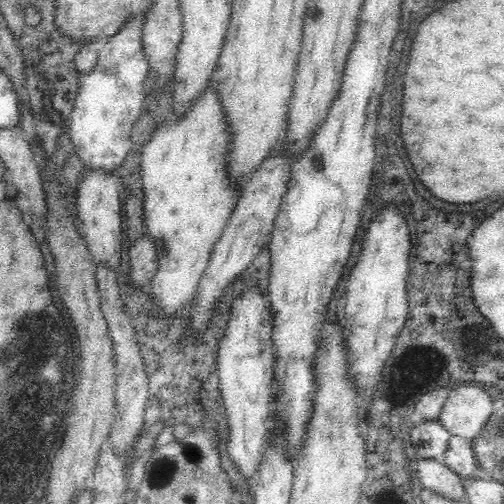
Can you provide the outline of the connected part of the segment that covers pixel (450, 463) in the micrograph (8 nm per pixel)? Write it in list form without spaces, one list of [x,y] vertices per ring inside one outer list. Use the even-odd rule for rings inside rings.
[[[452,435],[448,444],[448,450],[441,460],[452,472],[461,477],[479,478],[484,476],[478,460],[475,456],[475,448],[468,439]]]

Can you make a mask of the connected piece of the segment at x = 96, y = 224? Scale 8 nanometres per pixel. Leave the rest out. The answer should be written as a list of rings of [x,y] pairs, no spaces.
[[[86,170],[84,172],[84,178],[78,186],[76,204],[77,211],[79,212],[79,218],[84,224],[84,231],[82,237],[86,241],[88,250],[93,256],[93,259],[97,264],[103,264],[110,270],[116,270],[116,272],[122,272],[122,244],[124,244],[124,232],[122,232],[122,200],[120,198],[124,196],[118,191],[116,186],[117,176],[115,174],[98,173]]]

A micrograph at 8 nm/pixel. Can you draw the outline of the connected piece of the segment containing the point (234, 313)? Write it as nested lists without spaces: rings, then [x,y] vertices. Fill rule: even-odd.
[[[249,285],[234,298],[217,350],[218,376],[228,429],[226,450],[251,481],[255,478],[257,462],[268,432],[265,421],[271,409],[274,384],[275,344],[272,332],[275,313],[270,308],[268,298],[268,292],[259,285]]]

